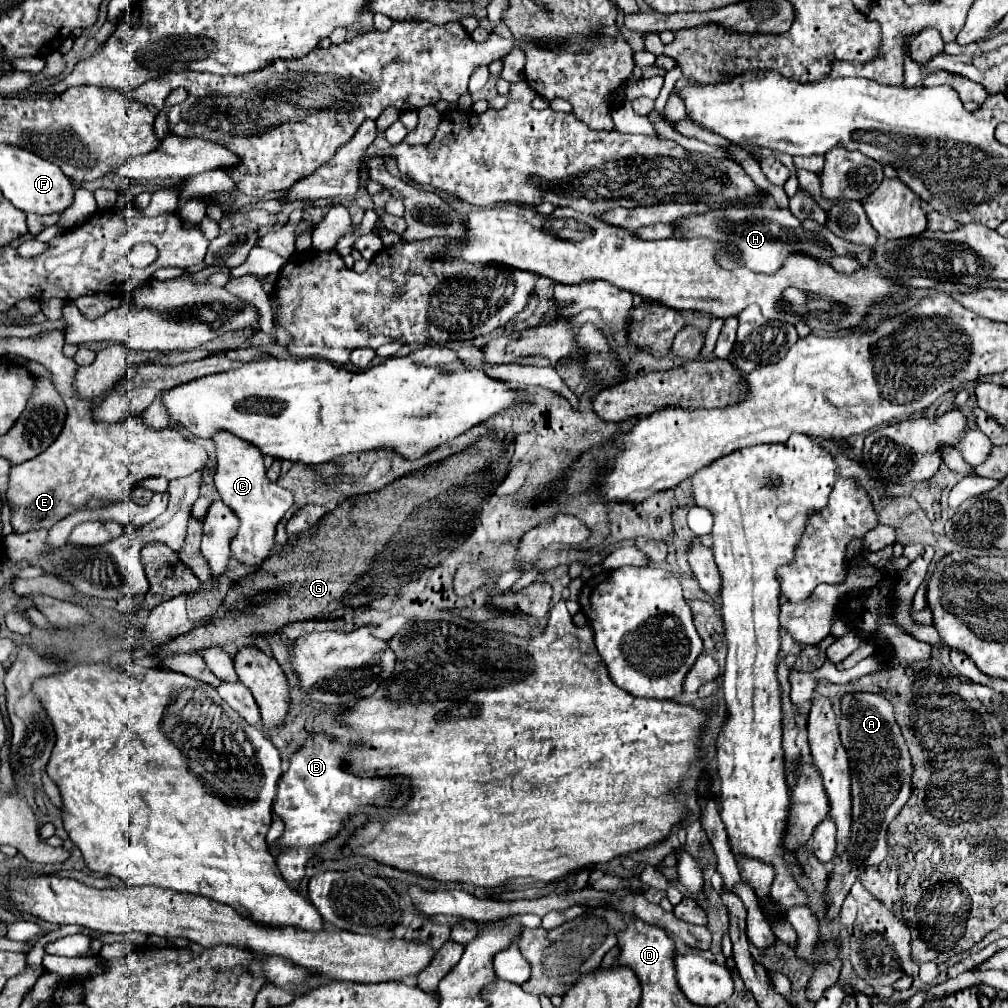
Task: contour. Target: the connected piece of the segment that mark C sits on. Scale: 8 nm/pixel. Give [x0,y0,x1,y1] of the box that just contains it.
[213,432,293,566]

